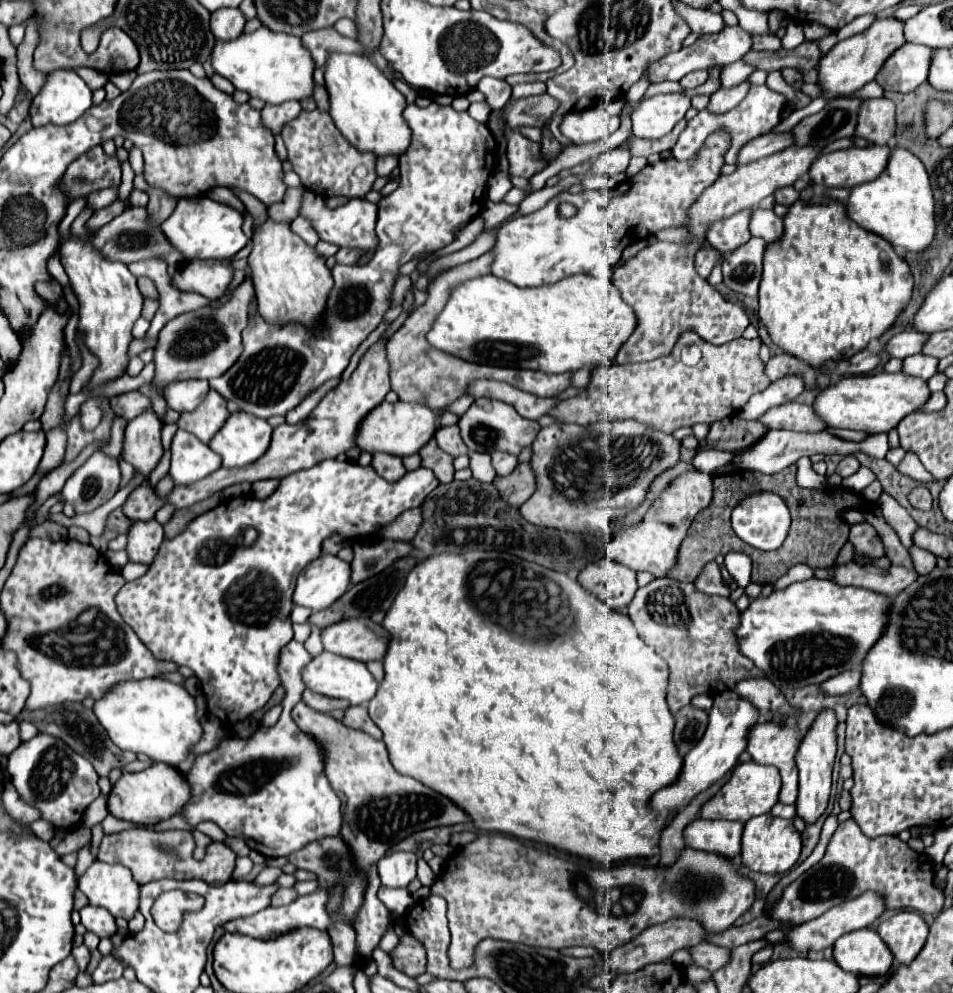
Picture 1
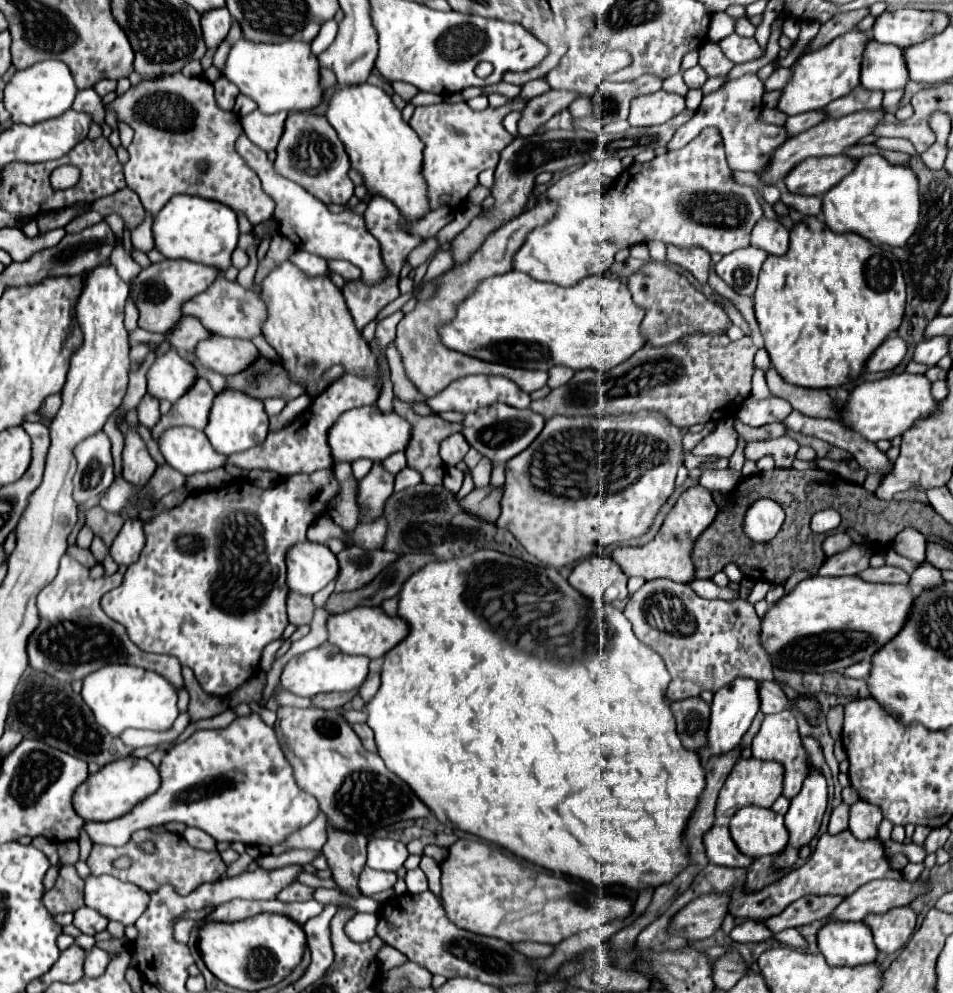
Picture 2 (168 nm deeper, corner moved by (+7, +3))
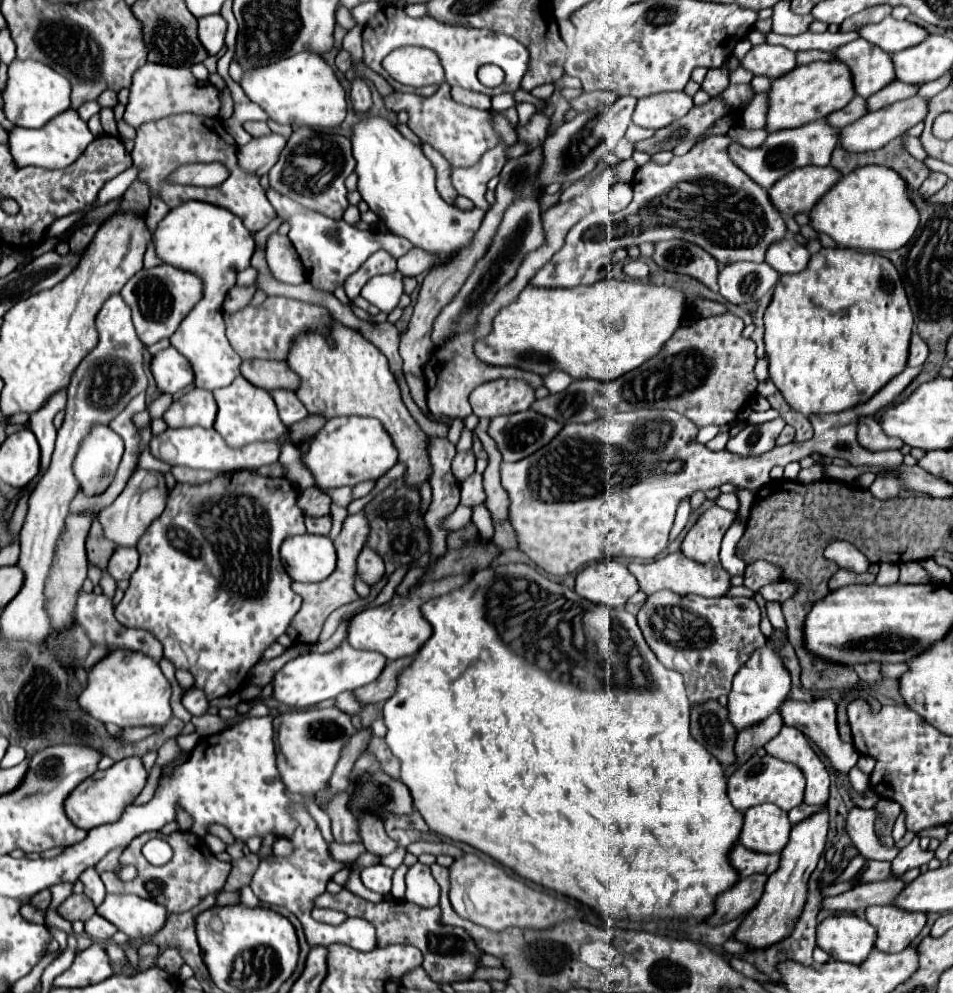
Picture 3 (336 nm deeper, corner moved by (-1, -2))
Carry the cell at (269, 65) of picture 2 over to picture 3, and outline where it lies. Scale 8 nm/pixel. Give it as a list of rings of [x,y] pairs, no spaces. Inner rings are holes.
[[[302,51],[274,65],[246,71],[240,85],[244,93],[268,113],[270,119],[282,125],[334,129],[346,119],[346,91],[334,69],[316,53]]]

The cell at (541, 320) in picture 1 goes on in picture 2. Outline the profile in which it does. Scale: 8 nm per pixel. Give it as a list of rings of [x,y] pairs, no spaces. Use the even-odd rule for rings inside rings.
[[[510,270],[482,280],[472,294],[456,304],[456,316],[450,322],[440,324],[436,330],[446,348],[484,362],[498,362],[528,370],[550,370],[552,366],[566,364],[572,370],[594,368],[608,372],[608,368],[622,364],[644,346],[640,336],[642,318],[644,310],[632,302],[628,286],[620,280],[608,276],[586,276],[578,284],[566,288],[552,282],[536,282],[522,272]]]

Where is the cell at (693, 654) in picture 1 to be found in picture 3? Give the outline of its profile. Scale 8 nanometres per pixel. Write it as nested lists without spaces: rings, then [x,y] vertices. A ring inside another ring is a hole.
[[[658,591],[640,607],[638,625],[656,657],[666,667],[682,673],[692,703],[728,695],[738,669],[750,659],[754,649],[766,645],[766,637],[760,631],[760,607],[748,597],[708,599]]]

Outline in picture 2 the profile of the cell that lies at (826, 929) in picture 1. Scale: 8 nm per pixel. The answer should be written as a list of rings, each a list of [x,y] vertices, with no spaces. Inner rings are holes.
[[[874,880],[864,884],[854,894],[846,896],[828,920],[858,922],[868,914],[884,914],[896,906],[908,906],[930,882],[908,882],[908,880]]]

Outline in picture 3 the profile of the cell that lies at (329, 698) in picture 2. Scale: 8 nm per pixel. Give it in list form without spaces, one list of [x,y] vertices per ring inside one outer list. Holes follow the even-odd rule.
[[[402,657],[402,659],[396,659],[396,661],[388,661],[386,667],[384,667],[384,671],[380,673],[380,677],[376,681],[372,681],[370,685],[360,687],[360,689],[354,691],[356,697],[362,703],[378,703],[378,701],[390,699],[396,693],[400,669],[408,667],[410,661],[412,661],[412,657]]]

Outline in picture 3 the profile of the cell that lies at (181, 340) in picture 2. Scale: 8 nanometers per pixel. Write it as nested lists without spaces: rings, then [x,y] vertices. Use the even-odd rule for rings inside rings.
[[[186,201],[180,207],[170,209],[160,221],[154,231],[154,247],[162,263],[194,273],[204,283],[202,299],[180,323],[180,329],[170,337],[170,343],[190,361],[196,375],[196,387],[214,391],[230,385],[230,381],[240,375],[242,359],[226,339],[222,303],[236,283],[236,273],[250,267],[250,257],[254,253],[252,233],[234,213],[222,207],[202,201]]]

